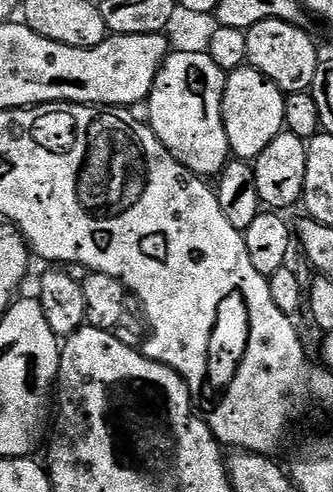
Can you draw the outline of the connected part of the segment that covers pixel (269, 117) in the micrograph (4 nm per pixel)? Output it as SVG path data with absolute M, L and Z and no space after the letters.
M244 65L230 72L223 90L223 124L225 137L231 146L231 155L236 159L253 161L265 153L269 141L285 129L285 101L287 95L269 77L265 77L256 67Z

